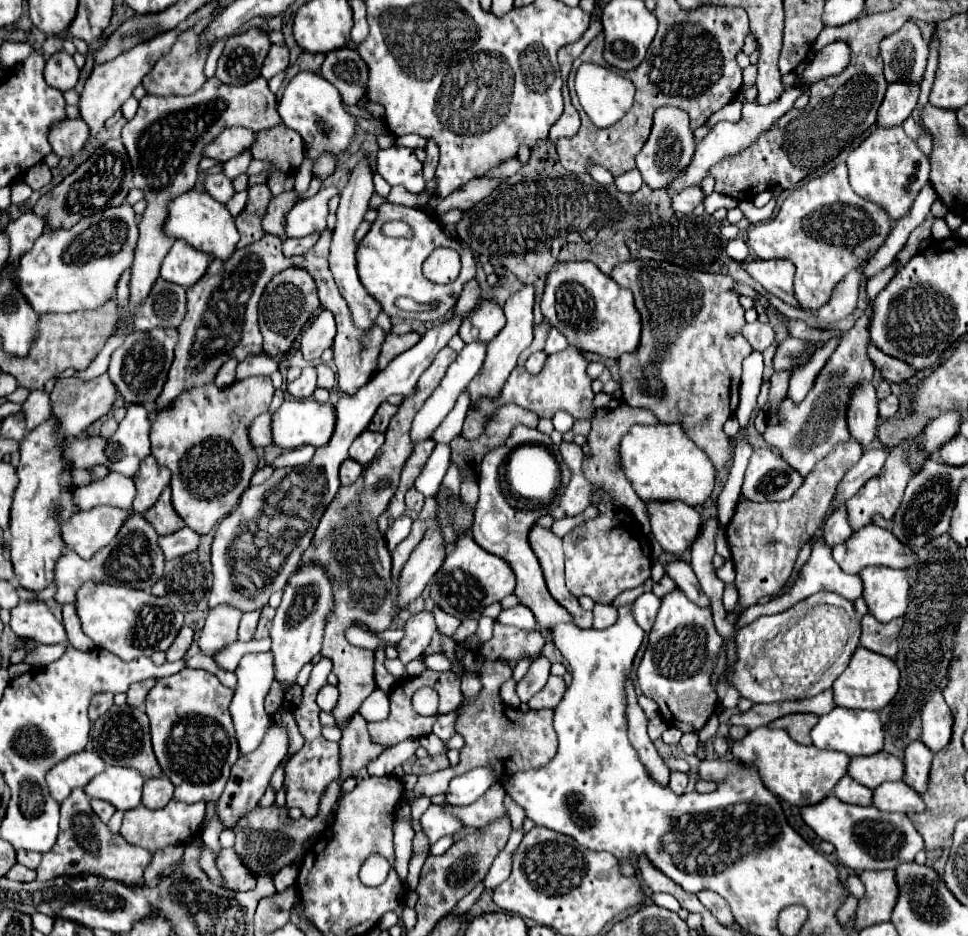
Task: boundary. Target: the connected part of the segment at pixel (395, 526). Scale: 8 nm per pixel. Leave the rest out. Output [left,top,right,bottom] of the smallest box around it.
[386,515,412,547]

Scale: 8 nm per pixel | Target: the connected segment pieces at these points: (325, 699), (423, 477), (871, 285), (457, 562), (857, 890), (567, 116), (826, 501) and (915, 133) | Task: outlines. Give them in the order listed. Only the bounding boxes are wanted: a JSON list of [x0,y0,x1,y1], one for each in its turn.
[[318,683,338,711],[414,443,450,497],[866,263,896,299],[430,535,514,619],[846,873,864,899],[548,93,580,143],[726,437,864,607],[902,117,928,139]]

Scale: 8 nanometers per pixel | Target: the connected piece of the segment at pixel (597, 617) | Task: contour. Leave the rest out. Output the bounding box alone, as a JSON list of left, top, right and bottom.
[594,605,618,629]

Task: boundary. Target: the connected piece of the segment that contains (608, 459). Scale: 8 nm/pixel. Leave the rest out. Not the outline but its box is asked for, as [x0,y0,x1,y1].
[582,401,658,539]

